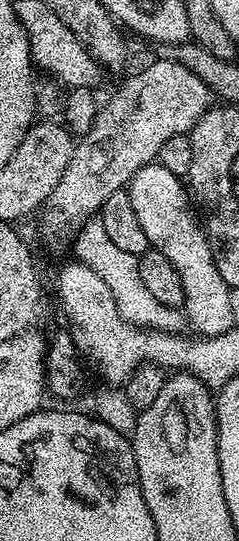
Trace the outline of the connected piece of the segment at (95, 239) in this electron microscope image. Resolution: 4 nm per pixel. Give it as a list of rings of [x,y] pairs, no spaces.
[[[97,218],[88,219],[79,227],[79,231],[73,237],[75,244],[74,259],[80,264],[89,266],[100,278],[105,280],[105,286],[109,286],[109,294],[113,294],[113,302],[125,318],[134,328],[150,330],[152,332],[170,332],[179,334],[185,328],[185,316],[179,308],[170,308],[157,302],[145,286],[142,285],[138,273],[139,257],[129,254],[126,250],[120,250],[105,234],[105,226]]]

